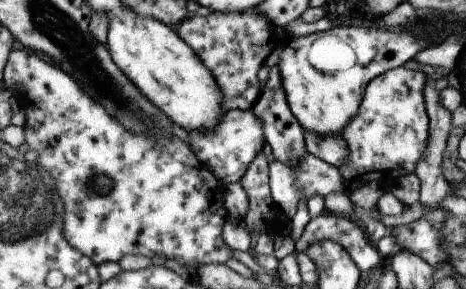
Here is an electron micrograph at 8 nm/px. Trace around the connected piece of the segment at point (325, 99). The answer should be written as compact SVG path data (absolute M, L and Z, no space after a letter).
M345 26L280 42L279 73L291 113L304 131L341 136L347 123L359 113L369 82L414 59L429 45L432 30L428 26L409 29Z

